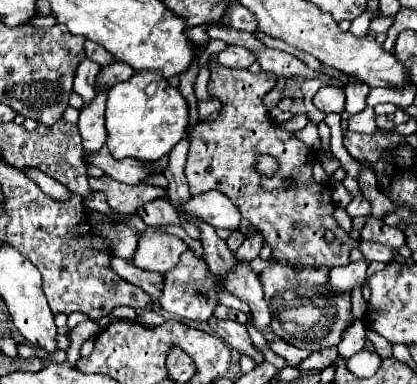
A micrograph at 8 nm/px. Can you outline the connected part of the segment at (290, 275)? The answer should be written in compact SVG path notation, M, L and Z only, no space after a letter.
M270 263L260 273L264 299L272 311L272 331L300 349L318 351L328 345L338 345L342 331L352 323L350 295L336 293L328 283L328 267L288 267Z

